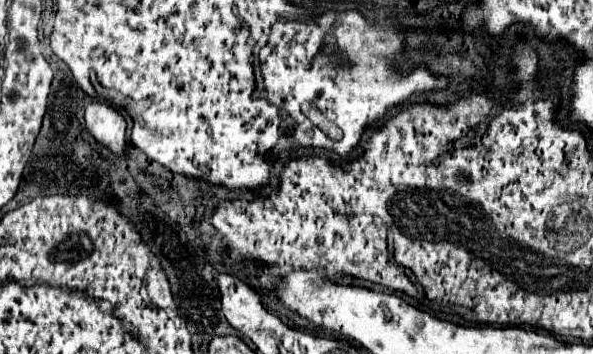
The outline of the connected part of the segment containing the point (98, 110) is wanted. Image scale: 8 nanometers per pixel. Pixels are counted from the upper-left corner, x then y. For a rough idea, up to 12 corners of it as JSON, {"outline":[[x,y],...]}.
{"outline":[[92,101],[86,129],[114,155],[128,153],[126,121],[112,105]]}

